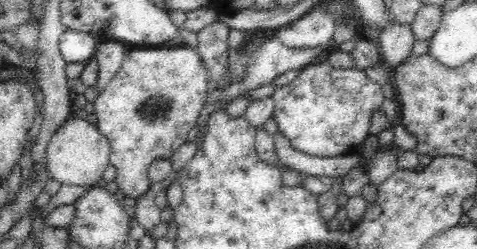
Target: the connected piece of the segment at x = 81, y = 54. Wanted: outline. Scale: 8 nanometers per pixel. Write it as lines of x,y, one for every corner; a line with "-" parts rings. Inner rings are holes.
64,29
59,37
59,48
67,63
78,63
94,57
98,39
83,31

